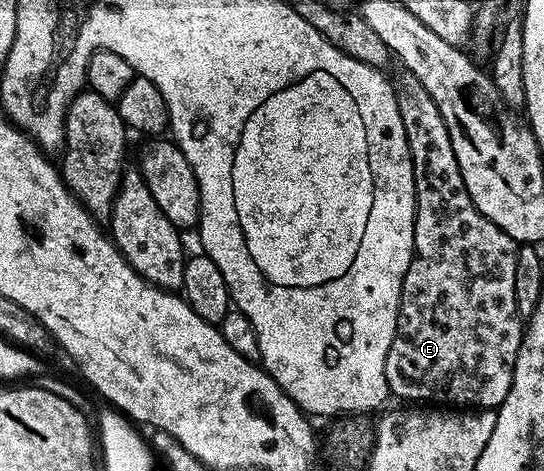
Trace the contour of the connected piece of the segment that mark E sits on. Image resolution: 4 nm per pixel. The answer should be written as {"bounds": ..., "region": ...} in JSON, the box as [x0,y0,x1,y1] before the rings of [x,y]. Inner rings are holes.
{"bounds":[385,69,525,409],"region":[[[405,69],[399,76],[394,76],[395,96],[401,109],[401,121],[405,125],[405,137],[409,141],[409,153],[413,161],[413,177],[415,178],[415,255],[411,258],[409,269],[403,278],[401,301],[399,302],[399,320],[393,337],[393,345],[389,345],[389,353],[385,357],[385,381],[388,392],[399,399],[407,399],[412,404],[446,405],[451,409],[498,409],[505,401],[511,388],[513,373],[517,365],[517,353],[521,349],[521,341],[525,330],[524,320],[517,309],[517,297],[513,293],[513,281],[517,281],[517,253],[520,244],[505,233],[489,217],[485,217],[475,208],[469,193],[465,189],[465,181],[461,177],[461,169],[457,165],[457,157],[453,153],[453,141],[449,141],[449,129],[445,129],[445,121],[429,93],[425,93],[425,85],[413,77]]]}

